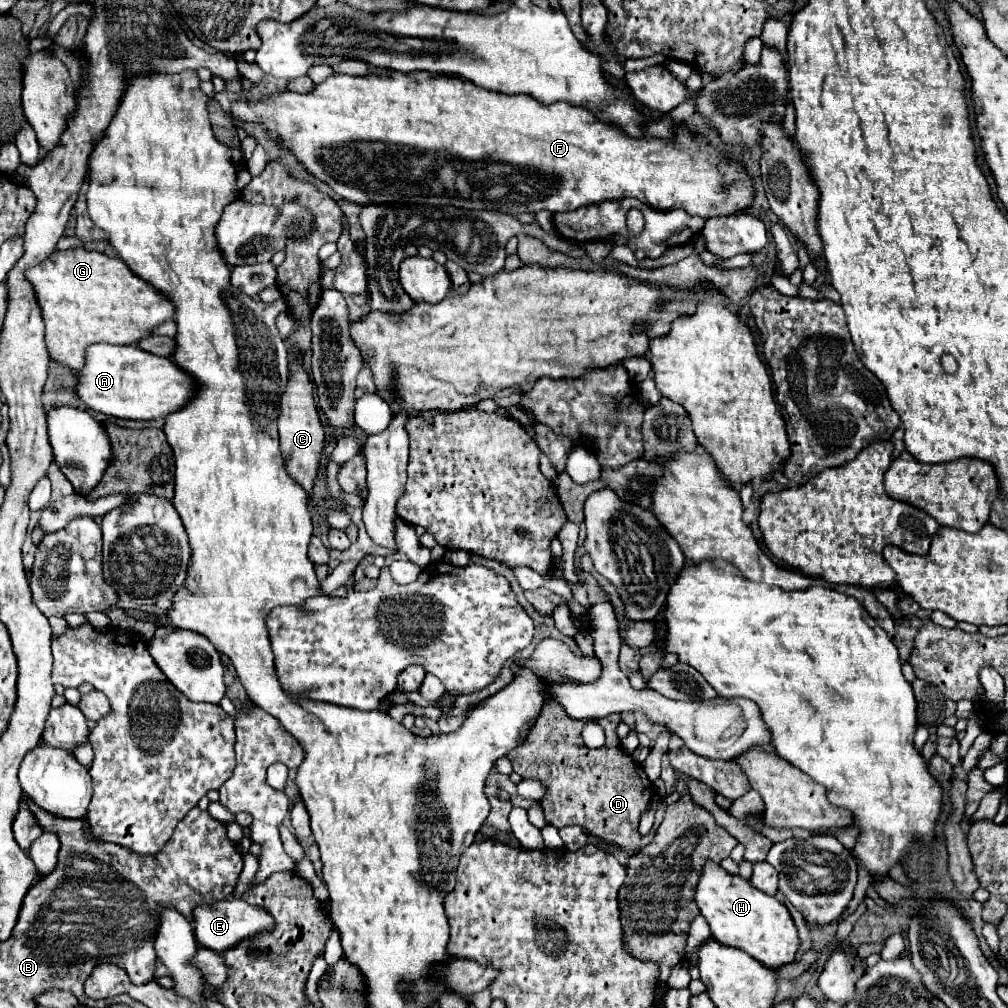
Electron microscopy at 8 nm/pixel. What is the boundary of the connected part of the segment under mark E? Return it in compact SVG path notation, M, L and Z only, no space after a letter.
M241 898L217 900L215 904L209 904L209 906L203 904L203 906L193 910L195 940L199 942L199 946L209 948L209 950L219 952L219 954L225 952L227 948L235 946L245 936L253 936L255 932L267 932L267 928L273 928L271 916L267 916L267 912L263 912L263 908L255 908Z

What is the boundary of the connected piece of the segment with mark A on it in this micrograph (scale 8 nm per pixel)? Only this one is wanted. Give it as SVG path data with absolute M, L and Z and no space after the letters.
M91 344L85 350L85 366L77 372L75 392L95 412L127 420L155 420L187 404L195 392L195 382L171 358L155 356L135 346Z

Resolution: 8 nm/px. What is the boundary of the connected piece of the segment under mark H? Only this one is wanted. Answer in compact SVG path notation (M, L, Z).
M707 864L703 876L699 878L695 900L711 926L713 938L723 946L743 950L771 970L777 970L779 966L791 964L795 960L799 952L797 928L785 904L775 896L759 892L741 876L727 874L719 864Z

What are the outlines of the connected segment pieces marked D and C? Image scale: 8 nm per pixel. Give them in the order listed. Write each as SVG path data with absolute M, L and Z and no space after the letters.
M545 702L539 718L535 720L535 724L531 726L525 742L515 748L511 752L511 764L513 764L513 772L517 772L521 778L537 778L547 786L547 794L541 800L543 812L545 812L545 820L547 824L555 826L555 828L563 828L563 826L581 826L585 832L589 832L591 836L597 836L601 840L605 840L607 844L619 846L619 848L635 848L641 840L641 834L637 830L639 826L639 816L643 810L649 808L651 800L653 800L653 790L651 790L651 782L645 776L643 768L637 766L633 762L633 758L629 756L629 752L625 752L619 744L619 738L615 734L617 724L621 722L619 716L607 716L607 718L599 718L597 720L601 724L601 728L605 730L607 742L603 748L597 750L589 750L587 746L583 746L581 740L581 730L585 726L585 722L575 722L569 720L559 704L555 702Z
M295 346L289 348L289 354L293 360L289 360L289 380L285 386L285 392L281 396L281 414L279 414L279 438L281 438L281 450L287 458L287 472L291 478L297 480L307 492L311 492L317 468L319 468L319 458L325 446L325 428L319 420L319 412L315 406L315 396L313 396L313 384L311 376L305 368L305 362L299 352L295 352Z

